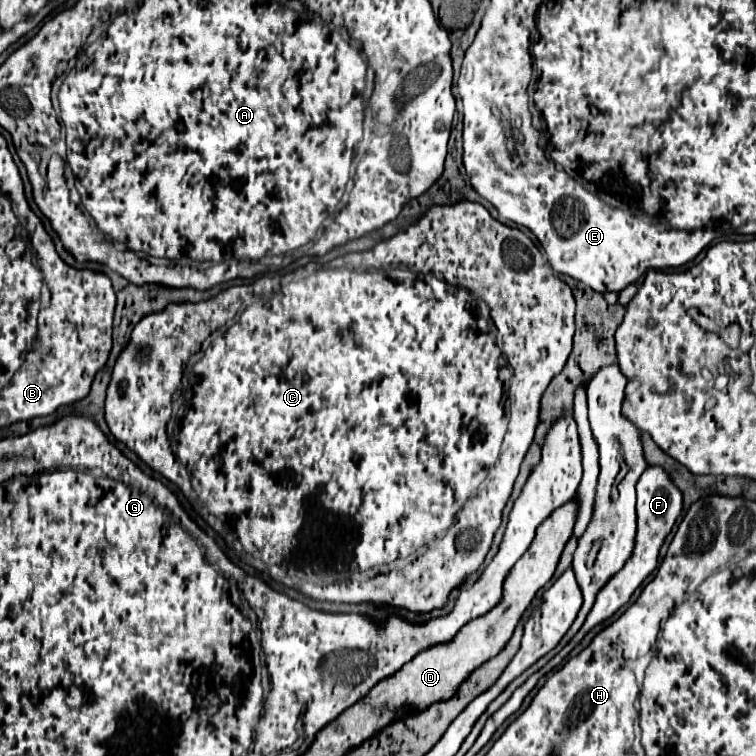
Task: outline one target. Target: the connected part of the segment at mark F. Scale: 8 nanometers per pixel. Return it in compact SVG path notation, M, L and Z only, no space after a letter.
M647 467L645 473L641 475L639 483L637 483L637 535L635 535L635 549L633 549L631 557L627 559L627 563L623 565L623 569L619 573L615 573L615 577L611 577L603 585L603 589L597 593L595 605L593 605L591 613L587 615L587 623L585 623L587 631L591 627L595 627L597 623L609 619L617 609L621 609L631 599L633 591L643 583L643 579L657 567L659 549L665 543L665 537L671 533L671 527L673 527L675 519L681 513L681 507L683 507L683 495L671 483L669 475L661 467L655 467L655 469Z

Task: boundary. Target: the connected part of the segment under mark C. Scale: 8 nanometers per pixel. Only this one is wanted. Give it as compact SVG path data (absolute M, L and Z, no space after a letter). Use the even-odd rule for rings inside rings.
M461 199L455 205L431 205L419 221L407 227L407 231L399 231L391 239L377 243L368 251L348 253L343 259L349 269L319 269L311 275L308 273L305 279L281 283L279 289L269 295L265 293L269 291L271 283L259 289L247 289L247 285L233 285L219 295L201 301L201 309L199 303L171 303L167 309L163 309L163 313L149 313L147 317L143 317L143 321L139 321L139 325L135 325L135 329L131 331L131 339L121 349L111 371L111 383L107 387L105 399L105 421L117 441L125 443L153 471L173 481L185 493L185 497L189 497L191 505L199 507L199 497L199 501L203 503L203 507L209 509L209 513L233 519L237 539L243 545L245 553L261 559L267 567L277 567L277 581L285 587L293 587L317 601L351 605L373 603L391 605L413 613L431 613L433 609L443 609L447 605L451 591L461 587L465 579L481 567L485 555L491 549L493 535L501 525L503 509L511 497L519 465L533 441L539 423L542 395L549 387L551 379L561 373L572 351L575 299L571 287L547 269L547 263L541 253L537 261L537 247L523 231L499 223L489 215L483 205L467 199ZM477 299L483 299L489 305L491 321L481 315ZM243 309L245 313L241 313L239 319L225 333L217 335L207 345L203 357L189 371L197 377L197 381L191 389L191 397L181 403L175 415L175 455L165 433L165 425L171 419L171 405L181 385L183 363L189 359L191 353L201 347L201 343L215 329L219 329L225 321L229 321L229 317L233 319L237 311Z

